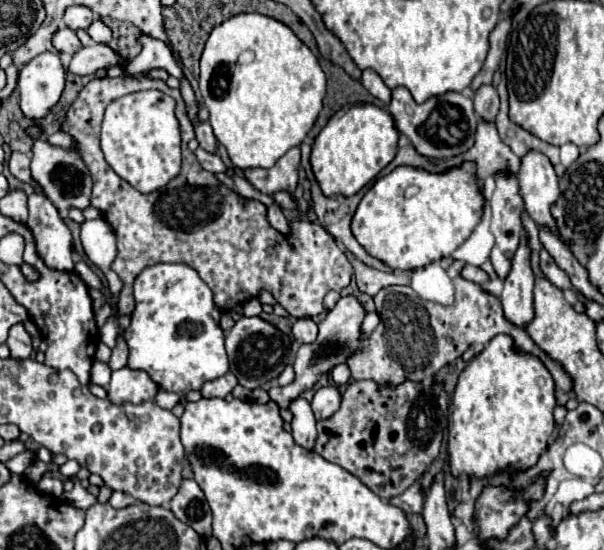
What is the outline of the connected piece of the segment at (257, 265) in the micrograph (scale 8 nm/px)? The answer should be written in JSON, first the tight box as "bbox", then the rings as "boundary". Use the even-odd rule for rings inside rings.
{"bbox":[64,78,352,318],"boundary":[[[96,78],[90,80],[78,94],[78,98],[72,102],[64,126],[64,132],[72,134],[76,144],[72,148],[76,148],[80,152],[80,156],[84,158],[86,166],[90,168],[92,180],[94,180],[94,190],[92,190],[92,206],[96,206],[100,212],[104,212],[106,222],[112,226],[116,240],[118,240],[118,256],[112,262],[112,270],[120,276],[120,280],[124,282],[124,288],[120,292],[120,300],[118,300],[118,310],[120,314],[132,314],[132,284],[134,278],[152,264],[158,262],[180,262],[186,264],[190,268],[194,268],[200,278],[210,286],[210,290],[214,292],[214,302],[220,308],[234,308],[238,304],[244,304],[246,300],[250,300],[252,296],[256,296],[260,290],[270,290],[274,294],[274,298],[278,300],[278,304],[282,304],[290,316],[294,318],[316,318],[318,314],[324,312],[322,300],[326,296],[326,292],[336,290],[340,292],[342,288],[346,288],[350,284],[352,278],[352,264],[348,262],[346,254],[334,244],[334,240],[320,240],[322,236],[322,228],[312,226],[312,222],[308,220],[294,220],[292,222],[292,230],[288,236],[278,234],[266,220],[266,206],[258,200],[250,200],[248,204],[244,204],[244,200],[232,192],[230,188],[226,188],[212,172],[206,172],[194,152],[188,150],[188,142],[194,138],[194,126],[190,124],[188,116],[186,116],[186,108],[184,108],[184,100],[180,96],[180,90],[172,90],[166,86],[166,82],[156,80],[156,78]],[[156,88],[168,96],[172,96],[176,100],[176,116],[180,120],[180,130],[182,130],[182,172],[180,176],[176,176],[168,186],[152,192],[152,194],[140,194],[138,190],[134,190],[128,182],[124,182],[118,174],[114,174],[114,170],[108,166],[108,162],[104,160],[104,154],[100,150],[100,124],[102,124],[102,116],[104,116],[104,108],[130,92],[138,92],[138,90],[150,90]]]}

